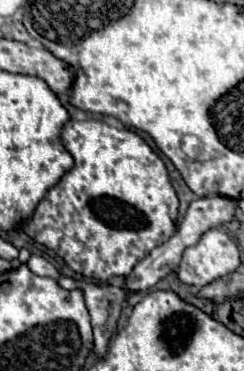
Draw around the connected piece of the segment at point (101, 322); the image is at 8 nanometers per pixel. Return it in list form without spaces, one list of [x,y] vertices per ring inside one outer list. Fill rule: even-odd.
[[[58,277],[58,285],[64,289],[80,289],[86,297],[86,305],[92,317],[92,327],[94,327],[94,343],[96,343],[96,353],[102,355],[106,353],[108,339],[112,337],[116,329],[116,321],[122,311],[122,301],[126,297],[124,289],[112,287],[112,285],[96,285],[96,283],[86,283],[74,277]]]

